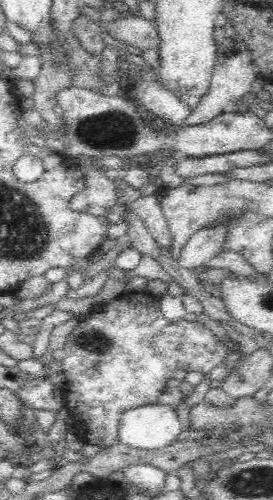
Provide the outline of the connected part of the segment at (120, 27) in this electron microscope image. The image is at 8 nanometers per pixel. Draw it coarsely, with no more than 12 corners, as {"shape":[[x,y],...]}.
{"shape":[[127,16],[109,23],[114,39],[160,54],[155,21]]}

